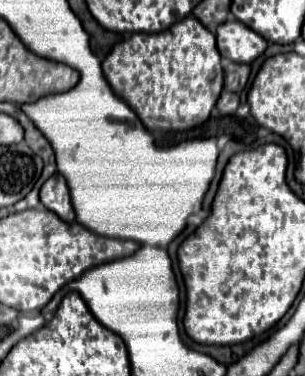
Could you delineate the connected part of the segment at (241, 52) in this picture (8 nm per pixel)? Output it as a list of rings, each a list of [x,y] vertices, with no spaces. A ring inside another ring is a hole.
[[[226,21],[216,29],[216,47],[224,59],[234,63],[252,63],[266,51],[266,41],[252,29],[246,29],[240,21]]]

